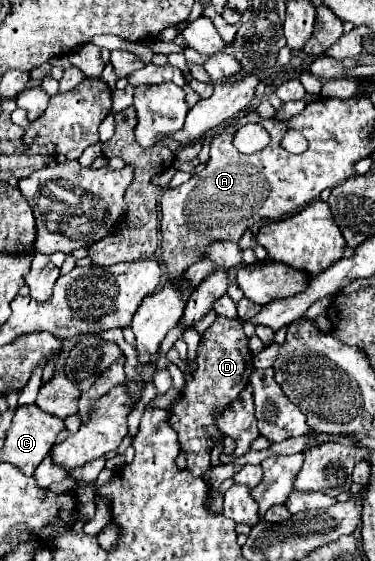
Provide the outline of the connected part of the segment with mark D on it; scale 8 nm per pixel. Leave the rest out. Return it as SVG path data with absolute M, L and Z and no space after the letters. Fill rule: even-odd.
M216 317L212 327L204 333L204 343L198 347L196 369L192 373L194 381L186 383L184 397L170 409L170 427L178 433L180 447L186 451L188 471L192 475L202 477L210 469L210 447L216 447L222 437L218 427L214 427L214 415L238 399L252 371L252 355L242 325L236 319L230 321L226 317Z

